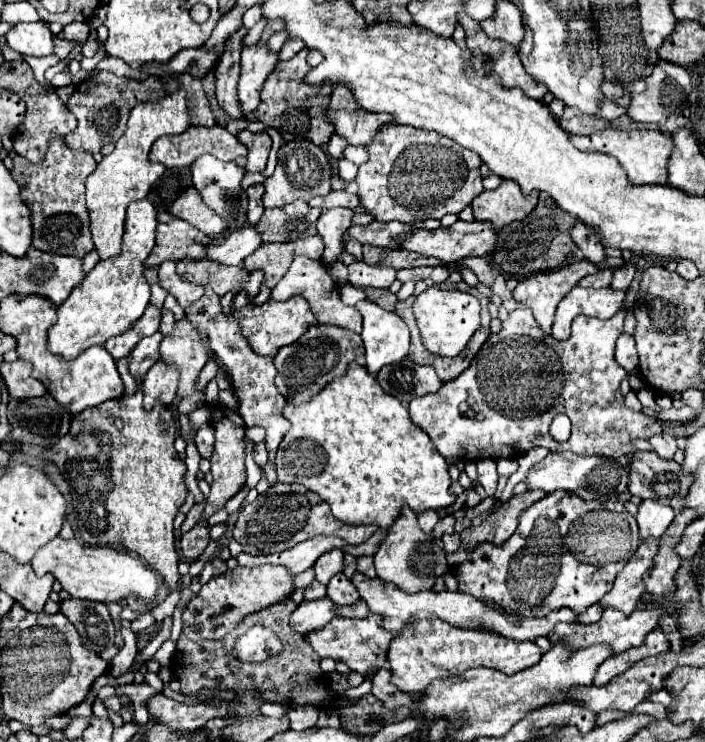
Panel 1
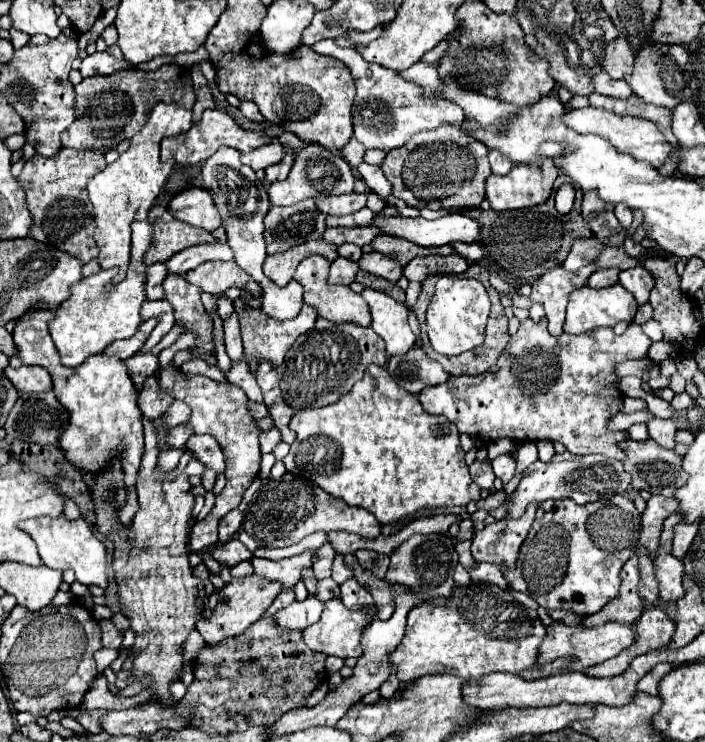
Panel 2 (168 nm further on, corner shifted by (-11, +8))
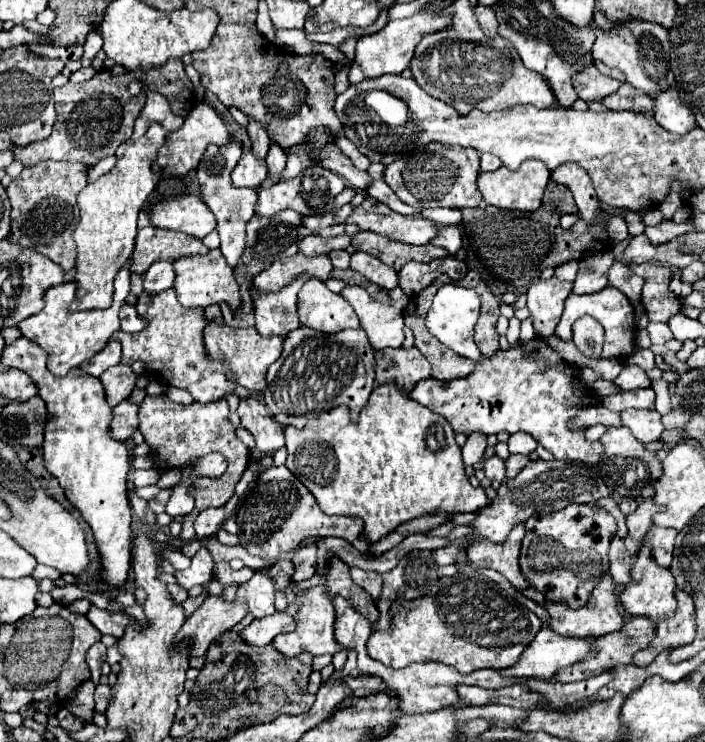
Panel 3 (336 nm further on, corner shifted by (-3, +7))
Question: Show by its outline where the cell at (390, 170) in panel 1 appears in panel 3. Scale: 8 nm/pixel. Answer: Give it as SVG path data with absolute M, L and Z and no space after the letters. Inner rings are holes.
M428 144L418 152L404 154L400 160L386 166L384 182L394 190L394 194L414 206L414 208L476 208L482 200L476 188L476 178L480 172L480 154L472 148Z

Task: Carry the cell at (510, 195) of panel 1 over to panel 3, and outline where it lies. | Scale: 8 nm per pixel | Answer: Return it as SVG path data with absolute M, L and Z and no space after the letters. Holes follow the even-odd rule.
M528 160L518 170L508 170L506 166L500 166L494 172L480 172L478 174L478 190L482 192L482 198L486 204L506 208L506 210L520 210L520 212L534 212L540 208L544 188L550 180L550 170L540 160Z

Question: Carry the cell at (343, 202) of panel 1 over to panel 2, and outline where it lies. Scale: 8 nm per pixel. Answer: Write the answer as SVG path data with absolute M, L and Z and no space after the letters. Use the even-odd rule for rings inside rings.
M356 191L340 197L328 197L322 211L326 215L348 215L362 209L366 205L366 199L368 199L368 193L356 193Z

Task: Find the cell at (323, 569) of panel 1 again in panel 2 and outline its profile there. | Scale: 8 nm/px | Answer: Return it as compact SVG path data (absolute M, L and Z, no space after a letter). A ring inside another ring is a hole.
M324 543L320 549L316 549L316 559L314 559L314 575L318 579L326 579L332 575L332 561L334 561L336 551L332 549L330 543Z

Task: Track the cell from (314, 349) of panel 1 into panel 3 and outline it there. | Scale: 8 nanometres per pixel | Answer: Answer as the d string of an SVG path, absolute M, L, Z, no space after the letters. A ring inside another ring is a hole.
M298 328L284 340L282 356L268 368L264 404L282 426L302 428L308 416L316 416L336 406L348 406L352 422L368 402L374 388L374 350L362 328L324 334L312 328Z

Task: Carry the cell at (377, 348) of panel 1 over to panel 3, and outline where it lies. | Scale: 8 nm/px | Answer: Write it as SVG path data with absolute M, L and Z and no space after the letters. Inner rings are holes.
M344 286L340 296L344 296L346 302L358 314L360 326L364 328L374 350L402 346L404 320L402 320L402 314L398 310L394 310L390 304L376 302L360 286Z

